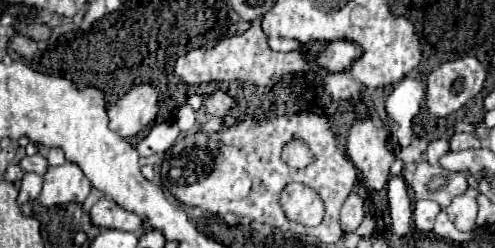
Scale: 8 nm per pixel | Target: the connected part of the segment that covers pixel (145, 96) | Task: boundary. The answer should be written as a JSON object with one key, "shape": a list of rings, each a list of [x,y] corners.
{"shape":[[[134,84],[116,104],[108,106],[106,114],[110,128],[122,138],[132,138],[144,130],[158,112],[158,94],[150,84]]]}

